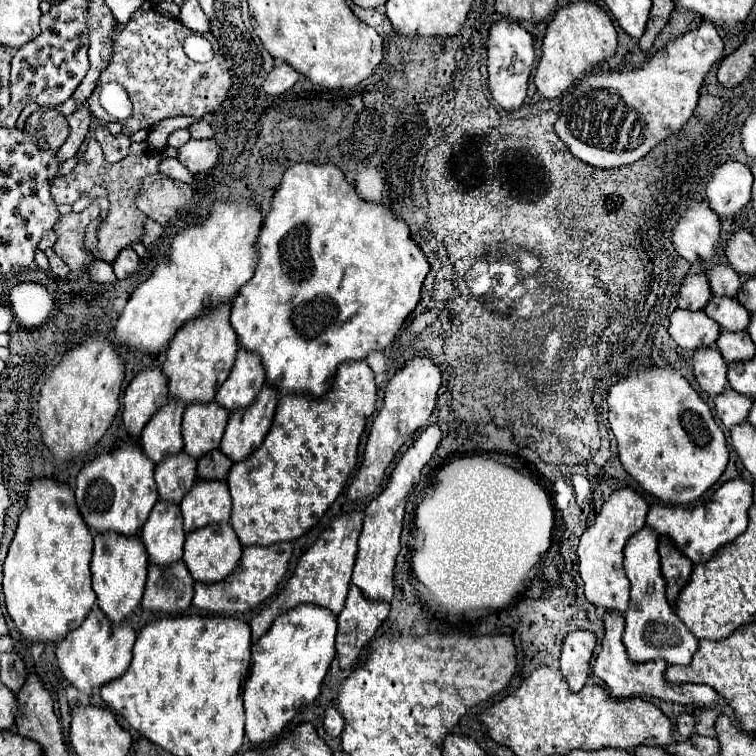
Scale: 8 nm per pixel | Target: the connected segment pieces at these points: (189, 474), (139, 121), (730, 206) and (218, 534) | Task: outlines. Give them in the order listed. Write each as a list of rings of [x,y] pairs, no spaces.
[[[184,450],[180,454],[164,458],[156,466],[156,484],[162,500],[180,504],[186,492],[196,482],[196,460]]]
[[[156,8],[136,10],[126,24],[114,24],[110,62],[102,70],[98,86],[86,102],[100,122],[122,124],[122,134],[126,136],[142,128],[151,129],[168,116],[204,118],[224,102],[232,84],[230,68],[218,52],[218,42],[212,33],[206,32],[203,36],[214,46],[214,58],[206,64],[192,62],[184,54],[182,42],[194,32],[180,20],[156,12]]]
[[[726,160],[718,164],[712,172],[712,178],[706,184],[706,196],[710,208],[718,212],[720,218],[734,216],[746,206],[752,198],[752,174],[748,166],[738,160]]]
[[[220,522],[220,524],[208,524],[204,528],[192,530],[186,534],[186,544],[184,544],[184,562],[198,582],[218,582],[224,580],[238,564],[242,554],[242,544],[236,538],[236,532],[232,530],[230,524]]]

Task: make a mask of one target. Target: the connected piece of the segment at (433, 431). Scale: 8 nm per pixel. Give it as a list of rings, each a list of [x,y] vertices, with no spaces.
[[[430,424],[428,428],[424,428],[420,432],[420,436],[412,442],[412,446],[402,454],[396,468],[392,470],[388,486],[380,492],[380,496],[370,500],[366,510],[364,510],[366,518],[364,518],[364,528],[362,528],[362,534],[360,534],[360,540],[358,540],[358,556],[356,556],[356,564],[354,564],[352,582],[370,600],[384,600],[384,602],[392,600],[392,594],[394,594],[394,566],[396,566],[396,556],[400,552],[400,532],[402,532],[406,498],[408,498],[408,492],[412,490],[412,486],[418,484],[420,470],[432,458],[440,440],[442,440],[442,432],[440,432],[438,424]]]

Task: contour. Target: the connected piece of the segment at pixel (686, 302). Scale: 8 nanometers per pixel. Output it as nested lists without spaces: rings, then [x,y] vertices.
[[[686,274],[678,294],[678,308],[686,310],[704,310],[704,304],[710,300],[712,292],[704,274]]]

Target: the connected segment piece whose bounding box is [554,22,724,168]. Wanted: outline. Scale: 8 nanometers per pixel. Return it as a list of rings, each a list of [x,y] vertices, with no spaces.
[[[702,22],[696,30],[690,30],[674,40],[670,40],[664,48],[656,50],[648,56],[638,68],[636,66],[620,66],[610,70],[608,66],[586,74],[578,84],[570,88],[560,100],[558,120],[554,124],[556,134],[566,142],[570,152],[596,168],[618,168],[626,164],[634,164],[650,148],[660,144],[666,136],[678,132],[682,124],[690,118],[698,104],[700,86],[704,82],[704,74],[712,68],[712,64],[720,62],[724,56],[724,44],[712,22]]]

